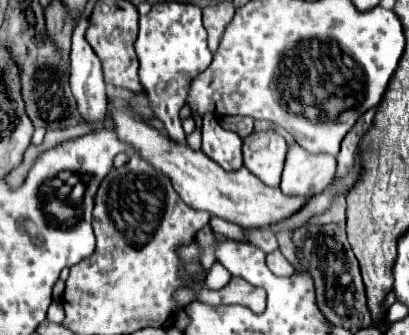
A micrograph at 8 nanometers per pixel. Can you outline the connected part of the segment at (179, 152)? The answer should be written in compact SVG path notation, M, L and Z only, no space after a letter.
M112 96L112 116L116 122L114 132L120 140L132 144L134 152L138 152L144 160L148 160L158 172L166 174L174 190L180 194L180 198L194 210L206 210L212 216L220 216L228 222L234 222L242 228L262 228L272 226L272 222L280 222L284 218L290 218L308 198L292 198L284 194L280 188L270 188L262 180L258 180L250 170L244 166L236 172L222 170L214 160L208 160L204 152L192 150L188 144L178 144L154 130L152 126L144 124L144 120L128 108L126 100Z

